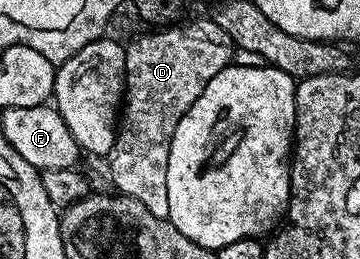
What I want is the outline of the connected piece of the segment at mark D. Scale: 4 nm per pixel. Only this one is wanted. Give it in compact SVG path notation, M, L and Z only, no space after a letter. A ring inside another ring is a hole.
M214 19L195 20L192 24L180 23L178 26L163 26L151 30L148 36L132 39L126 45L125 58L126 91L122 99L121 115L118 117L118 131L115 133L109 161L111 161L111 180L122 195L133 198L162 220L169 214L169 194L167 193L167 171L169 170L169 150L177 122L201 98L201 90L209 86L212 78L217 78L221 70L232 63L233 45L229 34L215 24Z

